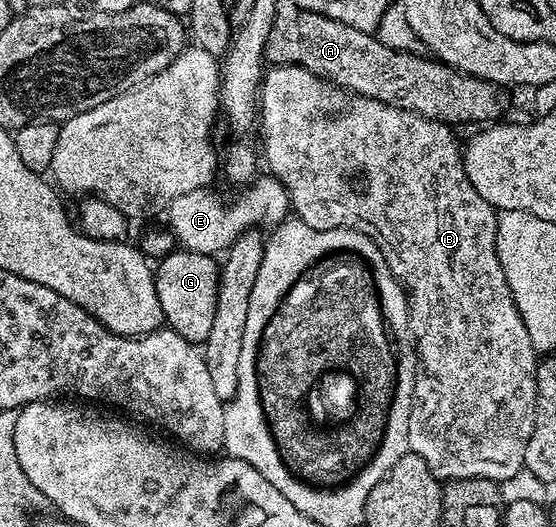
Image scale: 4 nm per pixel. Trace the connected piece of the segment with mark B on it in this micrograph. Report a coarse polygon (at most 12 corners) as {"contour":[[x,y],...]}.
{"contour":[[307,70],[259,89],[296,219],[383,250],[409,450],[509,479],[539,353],[448,123]]}

